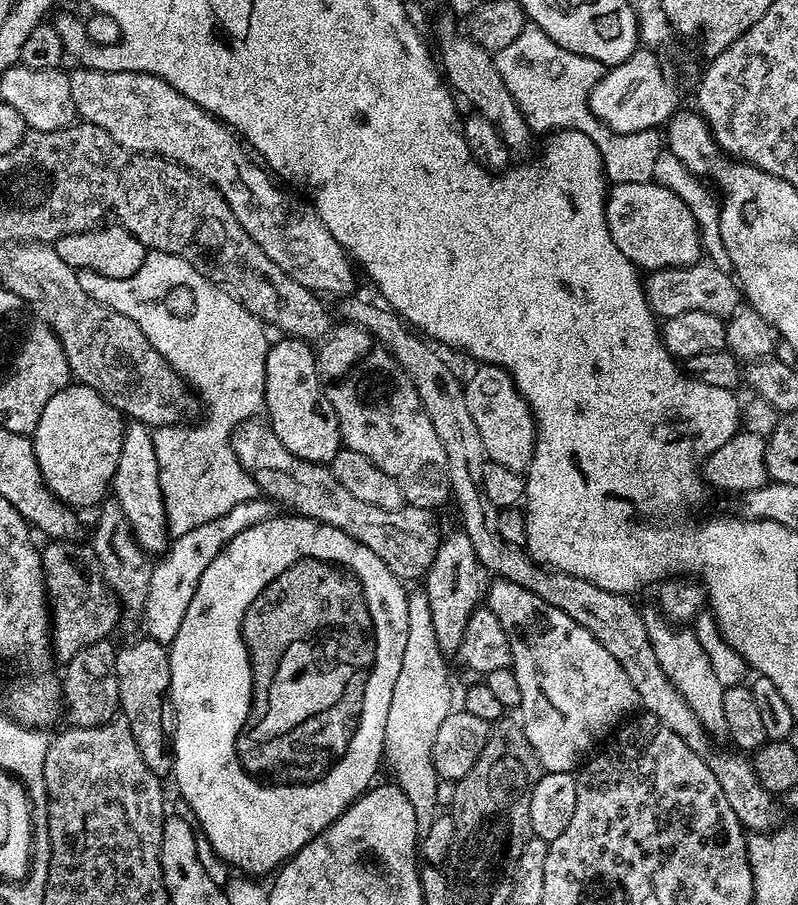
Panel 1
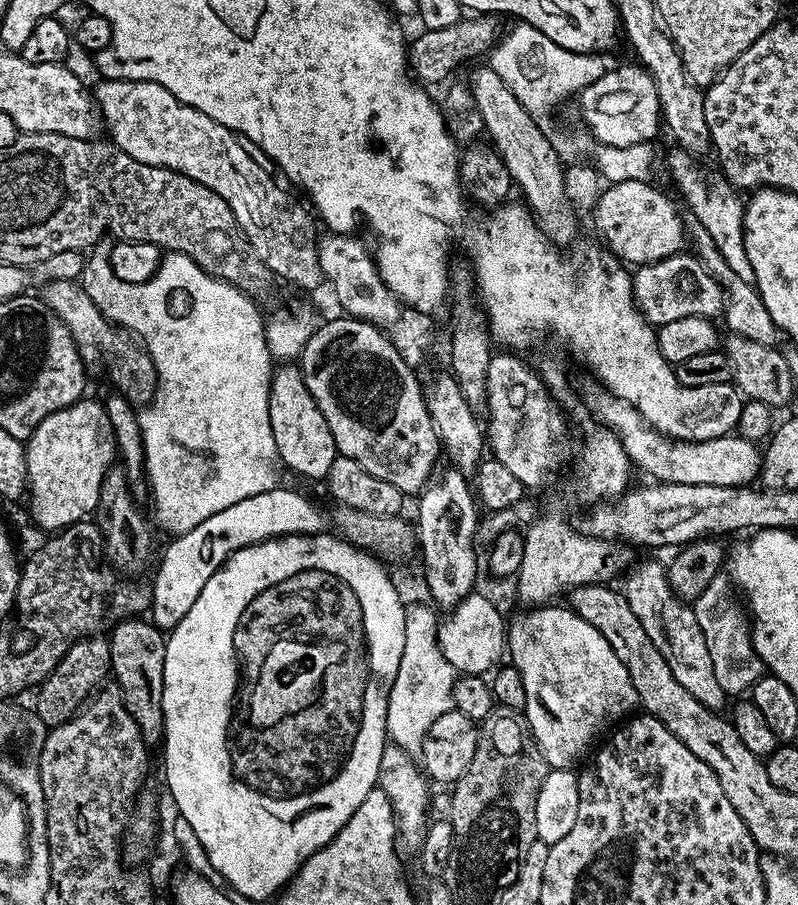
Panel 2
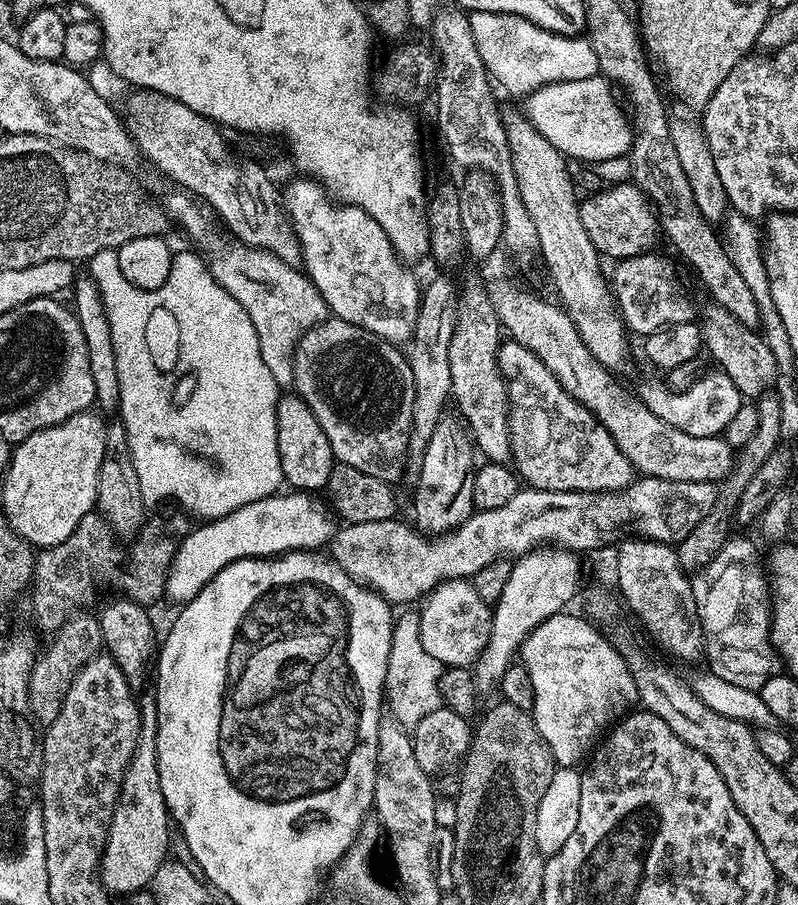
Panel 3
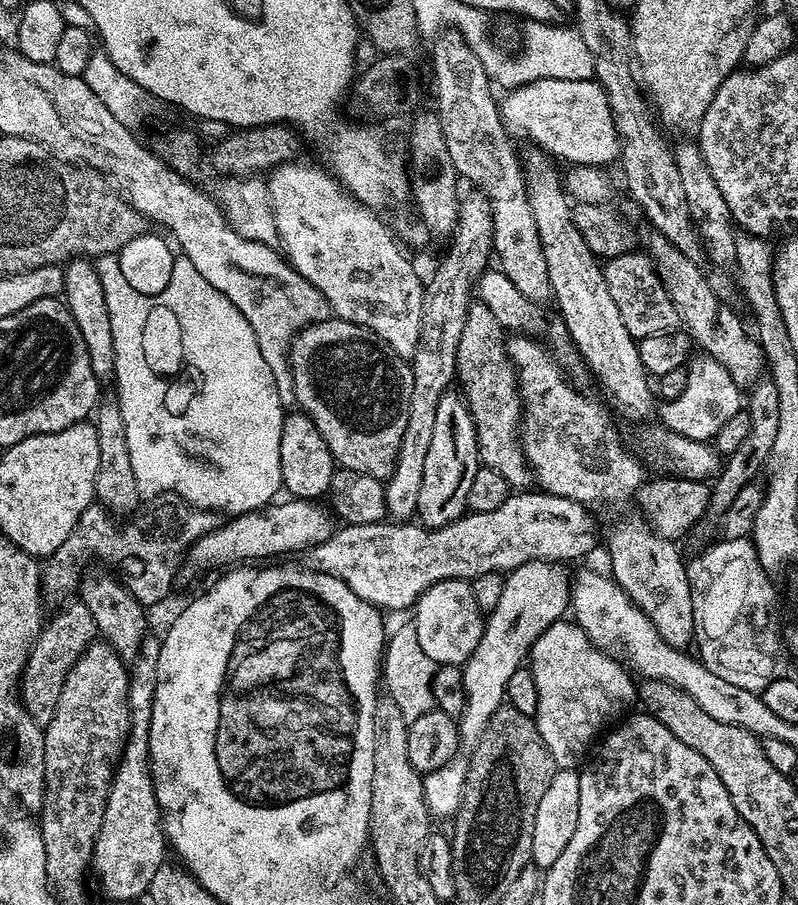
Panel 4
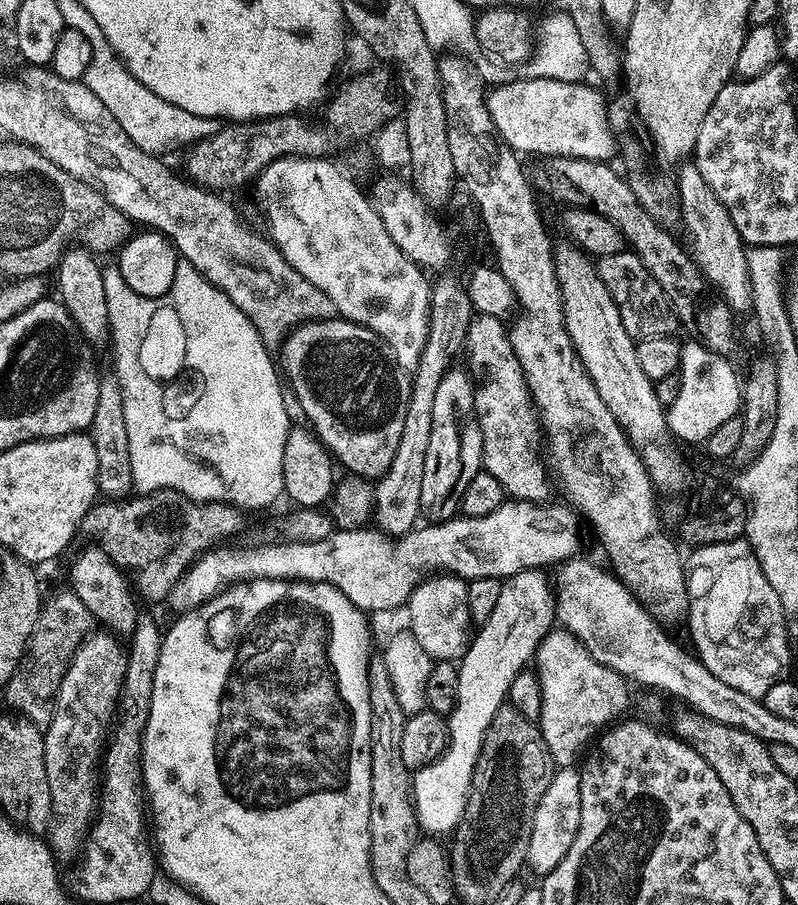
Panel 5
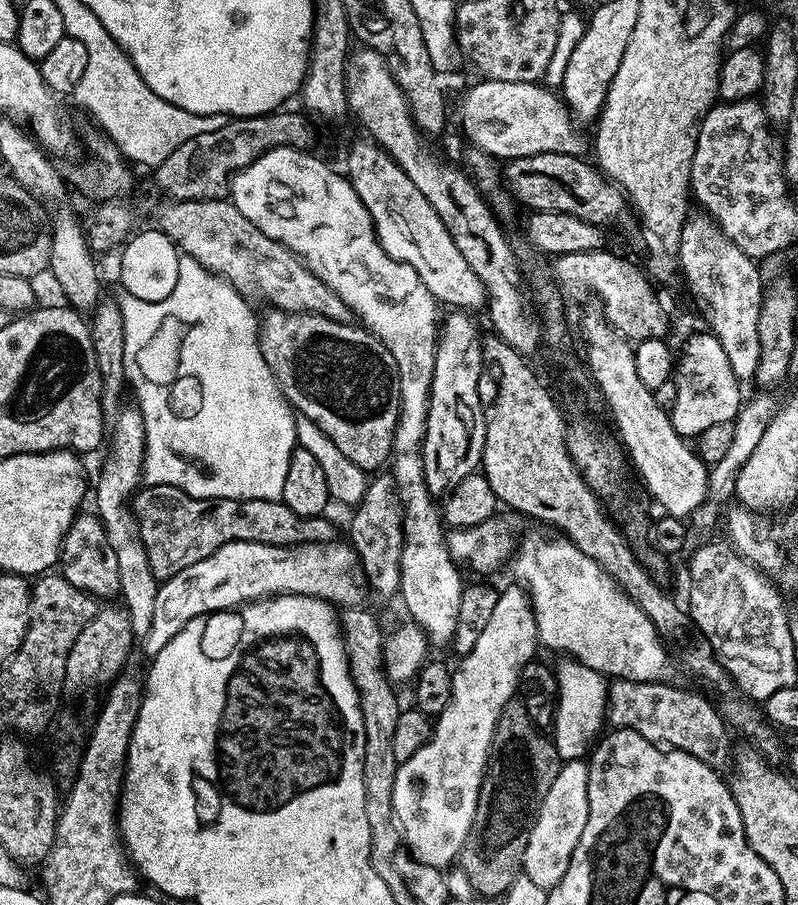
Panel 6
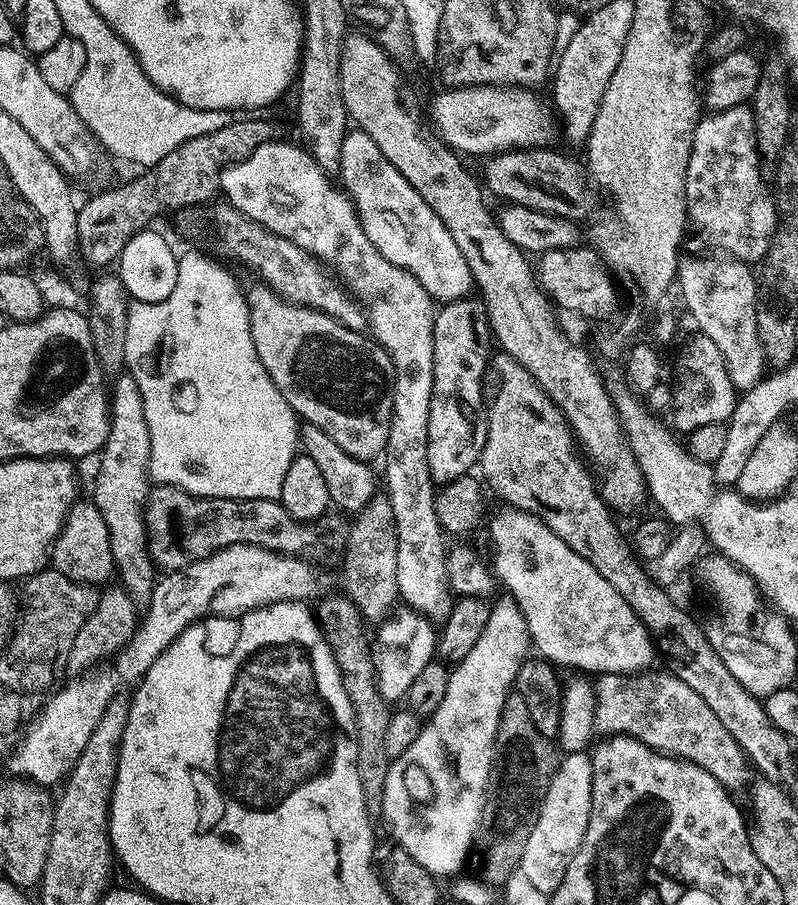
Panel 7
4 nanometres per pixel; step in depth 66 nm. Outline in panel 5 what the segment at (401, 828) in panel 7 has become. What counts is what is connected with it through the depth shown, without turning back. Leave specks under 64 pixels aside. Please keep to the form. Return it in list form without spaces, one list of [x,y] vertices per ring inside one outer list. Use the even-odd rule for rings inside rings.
[[[529,570],[507,577],[490,618],[479,625],[477,632],[480,633],[471,637],[467,650],[459,657],[456,709],[446,717],[448,745],[436,760],[421,765],[410,776],[410,797],[416,823],[433,837],[443,837],[443,832],[451,833],[459,826],[468,805],[474,766],[486,730],[496,711],[507,701],[514,674],[529,667],[538,646],[553,631],[556,598],[549,577],[547,580],[543,574],[540,570]]]

